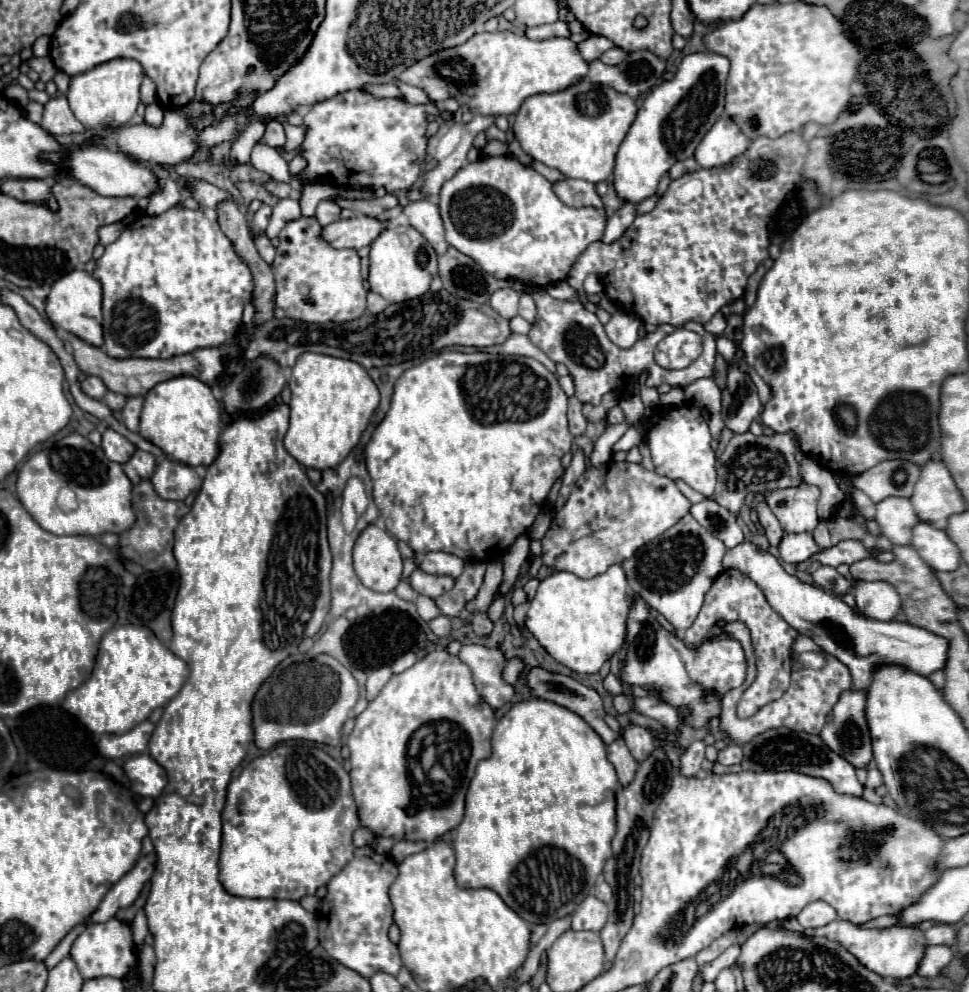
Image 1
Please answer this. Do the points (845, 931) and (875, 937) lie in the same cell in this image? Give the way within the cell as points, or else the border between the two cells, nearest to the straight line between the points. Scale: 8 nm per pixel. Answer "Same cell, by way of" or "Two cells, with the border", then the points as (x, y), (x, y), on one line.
Same cell, by way of (860, 936)

